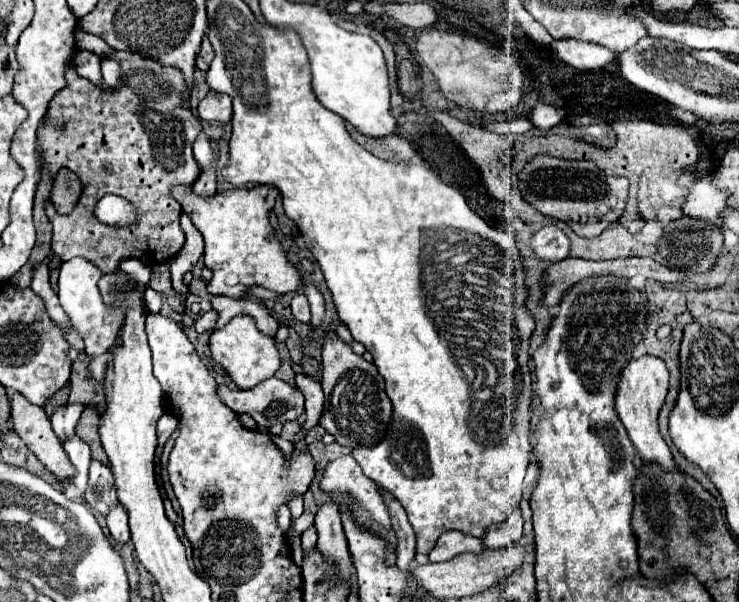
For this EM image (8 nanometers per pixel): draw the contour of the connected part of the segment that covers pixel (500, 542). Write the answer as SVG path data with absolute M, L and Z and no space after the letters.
M516 509L504 523L490 525L486 535L482 537L482 543L486 549L506 549L512 543L518 543L522 537L522 515Z

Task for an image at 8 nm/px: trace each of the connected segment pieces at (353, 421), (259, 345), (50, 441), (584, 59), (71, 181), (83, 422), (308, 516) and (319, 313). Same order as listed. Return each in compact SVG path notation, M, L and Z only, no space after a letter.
M326 333L322 349L322 389L326 395L320 427L334 435L336 443L358 449L374 447L386 435L392 419L392 403L384 391L384 379L374 363L356 355L350 345L342 343L336 333Z
M236 315L226 323L226 327L212 331L210 335L210 353L214 361L218 361L226 373L232 377L232 381L238 385L238 389L250 389L258 383L272 377L280 367L280 357L276 351L276 343L272 337L266 337L258 331L254 317L250 315Z
M14 393L10 399L10 417L16 435L26 443L26 447L38 457L44 467L48 467L58 479L74 475L74 467L60 439L54 435L44 407L30 403L20 393Z
M560 39L560 41L552 41L550 45L556 55L570 67L580 69L580 71L588 71L588 69L598 69L606 63L612 63L616 59L616 55L602 47L602 45L594 45L594 43L578 43L574 39Z
M60 169L52 189L52 205L56 207L56 211L68 215L80 201L80 195L82 195L82 183L78 175L70 169Z
M86 407L80 421L78 421L78 425L76 425L76 435L90 445L92 459L98 459L100 463L108 463L108 457L106 457L106 453L102 449L100 435L98 435L98 423L100 423L100 417L98 417L96 409Z
M304 511L294 523L292 523L292 531L294 531L294 535L302 535L308 527L312 527L314 525L314 515L310 513L310 511Z
M310 281L310 283L304 283L304 293L308 297L308 303L310 303L310 309L312 309L312 319L310 319L310 327L312 329L318 329L320 323L324 321L324 313L326 313L326 307L324 307L324 297L322 293L316 289L316 285Z

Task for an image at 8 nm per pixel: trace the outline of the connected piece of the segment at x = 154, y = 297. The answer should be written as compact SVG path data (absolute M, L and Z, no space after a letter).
M148 287L148 291L144 291L144 301L150 313L160 313L162 307L162 295L158 291L154 291L152 287Z

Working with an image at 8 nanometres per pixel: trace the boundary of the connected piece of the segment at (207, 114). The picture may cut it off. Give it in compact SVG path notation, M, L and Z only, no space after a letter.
M210 91L198 105L200 119L228 123L232 119L232 99L226 93Z

